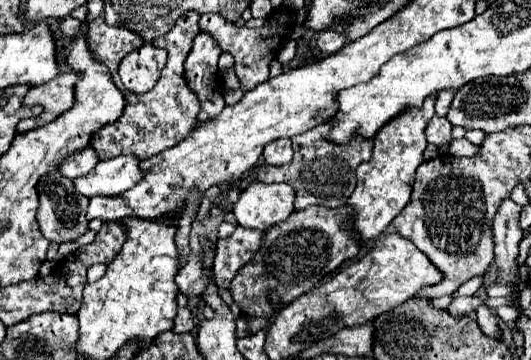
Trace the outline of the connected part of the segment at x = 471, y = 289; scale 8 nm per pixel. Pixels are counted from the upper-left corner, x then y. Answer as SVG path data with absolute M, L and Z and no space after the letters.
M473 277L469 281L465 281L451 297L461 297L461 295L475 295L475 291L483 285L483 279L481 277Z

